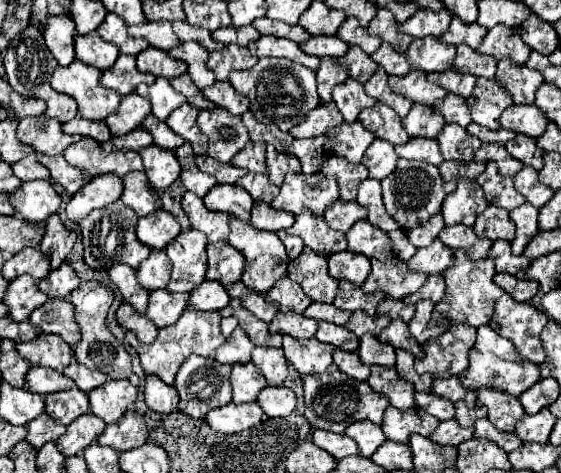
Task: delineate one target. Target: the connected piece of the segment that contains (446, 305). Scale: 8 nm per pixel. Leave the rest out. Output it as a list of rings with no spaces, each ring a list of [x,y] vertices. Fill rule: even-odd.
[[[455,251],[453,265],[447,267],[445,273],[443,273],[443,277],[445,277],[445,295],[443,295],[441,303],[435,305],[433,319],[439,321],[441,317],[449,315],[453,319],[453,323],[467,323],[467,325],[473,325],[473,327],[487,325],[491,315],[493,315],[495,301],[505,293],[501,287],[497,287],[493,283],[493,275],[495,275],[495,267],[493,267],[491,259],[471,261],[465,255],[465,251]]]

